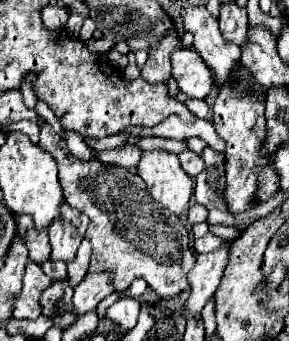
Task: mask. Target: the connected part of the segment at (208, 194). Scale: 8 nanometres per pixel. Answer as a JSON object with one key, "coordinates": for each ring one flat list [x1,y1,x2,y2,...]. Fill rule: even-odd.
{"coordinates":[[209,145,203,149,201,159,205,161,205,171,195,177,195,201,205,205,209,209,207,223,223,223,223,225,235,225,239,221,239,215,233,215,225,201,225,159,221,153,213,151]]}

